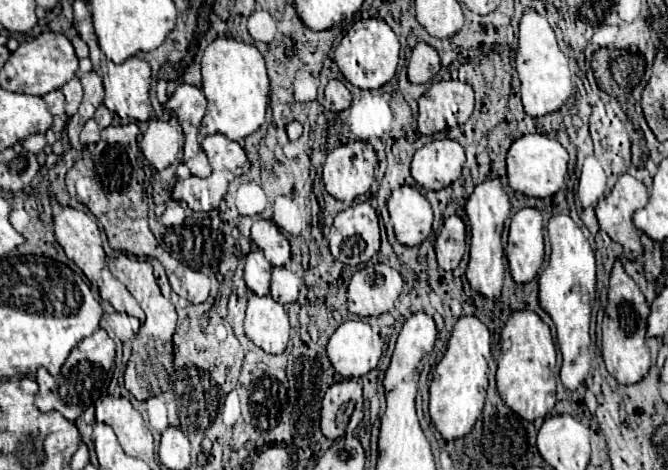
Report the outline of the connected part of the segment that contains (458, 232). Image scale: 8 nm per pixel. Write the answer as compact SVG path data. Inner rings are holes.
M452 215L444 221L442 231L436 237L436 257L438 265L444 271L454 271L466 251L466 227L458 215Z

